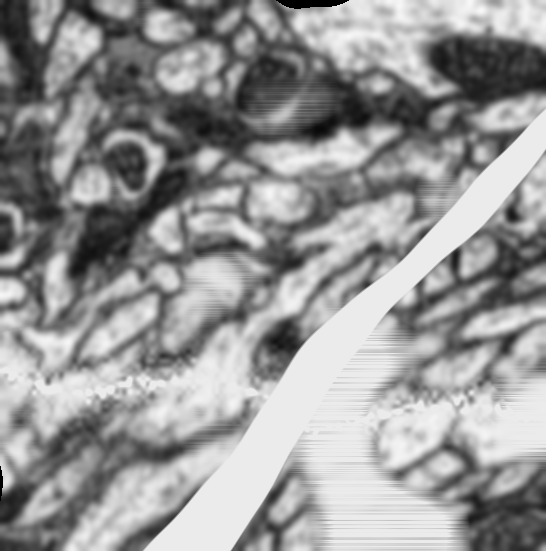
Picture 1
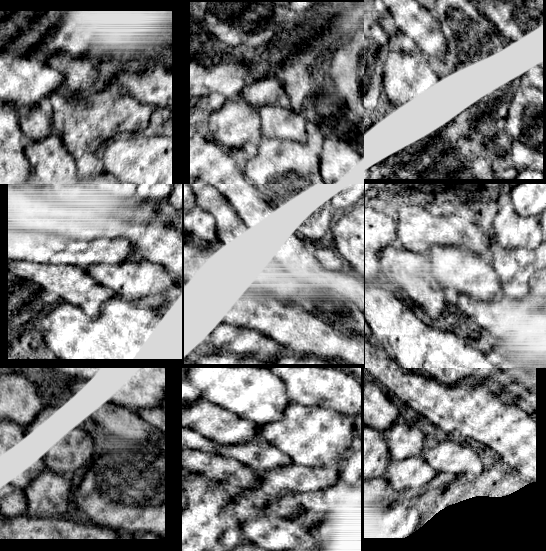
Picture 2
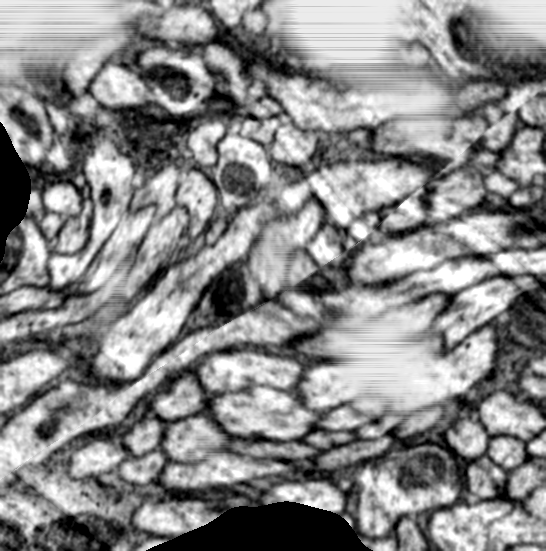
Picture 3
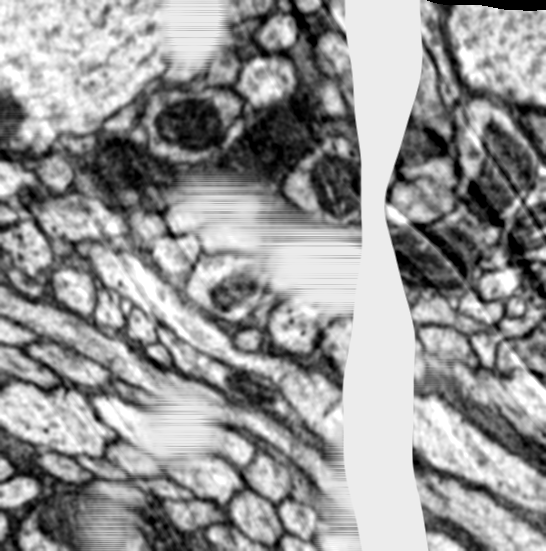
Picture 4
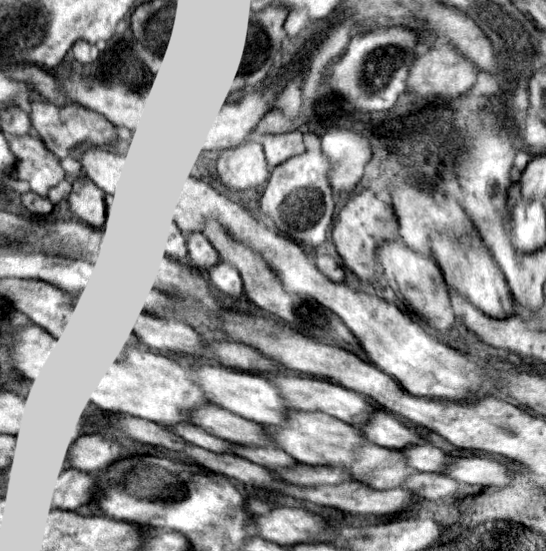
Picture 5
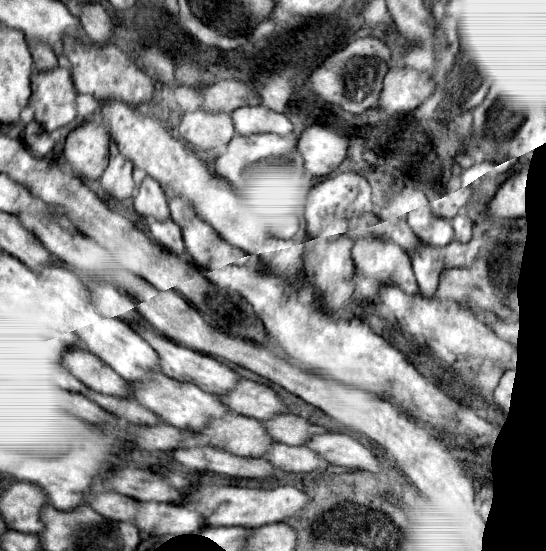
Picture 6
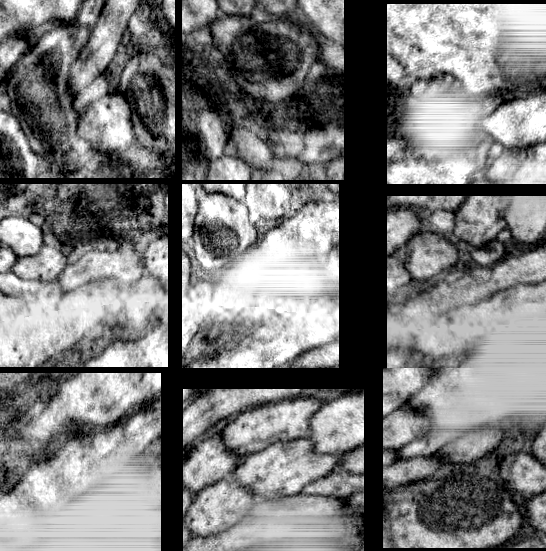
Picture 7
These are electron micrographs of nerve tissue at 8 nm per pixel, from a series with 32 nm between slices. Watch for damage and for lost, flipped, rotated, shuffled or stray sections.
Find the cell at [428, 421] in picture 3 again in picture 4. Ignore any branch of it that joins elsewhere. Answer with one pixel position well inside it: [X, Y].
[57, 465]

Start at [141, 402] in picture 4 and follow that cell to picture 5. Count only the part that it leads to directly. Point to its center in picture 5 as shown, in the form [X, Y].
[236, 355]

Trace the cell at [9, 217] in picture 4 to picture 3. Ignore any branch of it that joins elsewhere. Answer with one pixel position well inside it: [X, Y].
[537, 111]

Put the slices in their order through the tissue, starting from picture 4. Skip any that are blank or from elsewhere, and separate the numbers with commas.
4, 6, 7, 2, 1, 5, 3

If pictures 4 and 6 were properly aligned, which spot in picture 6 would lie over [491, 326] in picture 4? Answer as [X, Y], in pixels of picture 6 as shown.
[438, 251]

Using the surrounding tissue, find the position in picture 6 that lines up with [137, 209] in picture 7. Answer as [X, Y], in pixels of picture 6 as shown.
[377, 148]

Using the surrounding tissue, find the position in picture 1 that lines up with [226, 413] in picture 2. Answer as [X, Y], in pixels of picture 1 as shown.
[432, 459]

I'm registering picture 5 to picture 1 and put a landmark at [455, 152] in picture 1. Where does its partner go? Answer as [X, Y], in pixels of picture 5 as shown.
[44, 121]

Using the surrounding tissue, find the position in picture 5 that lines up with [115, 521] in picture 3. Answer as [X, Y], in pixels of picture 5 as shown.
[463, 530]

